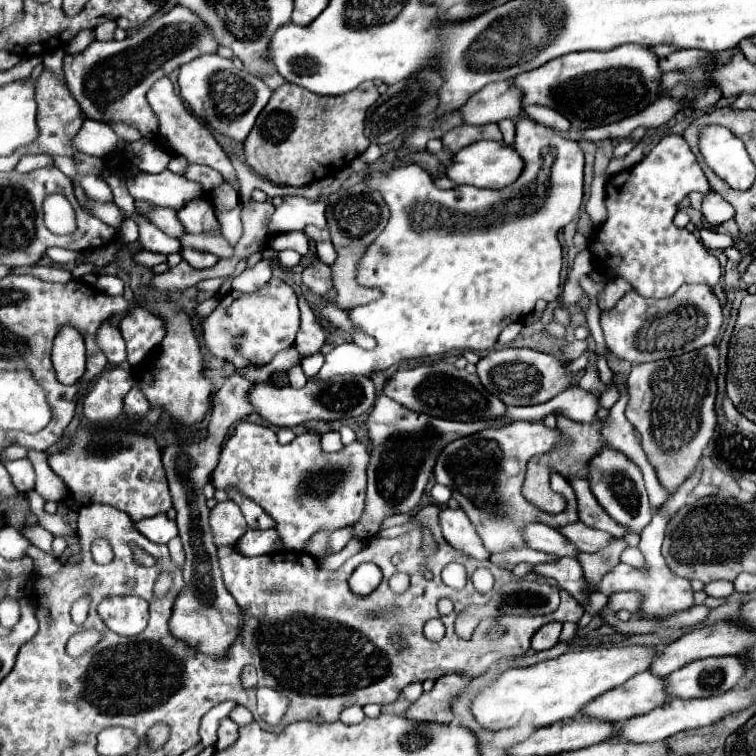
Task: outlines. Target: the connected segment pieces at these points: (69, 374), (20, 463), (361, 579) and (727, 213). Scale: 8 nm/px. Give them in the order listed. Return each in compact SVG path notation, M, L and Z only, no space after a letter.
M61 326L55 336L53 366L63 384L75 384L85 372L85 344L79 330Z
M11 460L5 464L7 472L11 474L13 486L17 486L17 490L33 490L35 484L35 474L33 474L33 466L29 460Z
M361 564L349 578L349 586L355 594L367 596L371 594L381 582L381 570L375 564Z
M709 192L705 198L703 198L703 216L705 220L711 224L711 226L719 226L727 220L731 220L735 216L735 210L729 202L725 202L719 194L715 192Z

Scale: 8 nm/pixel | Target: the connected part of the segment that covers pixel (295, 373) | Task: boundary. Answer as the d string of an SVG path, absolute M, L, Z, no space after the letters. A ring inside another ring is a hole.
M293 366L293 368L287 372L287 376L289 376L289 382L291 382L293 388L301 388L301 386L307 382L307 376L303 374L301 366Z

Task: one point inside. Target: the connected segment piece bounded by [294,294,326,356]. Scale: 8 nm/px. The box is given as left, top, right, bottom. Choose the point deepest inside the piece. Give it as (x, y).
(311, 336)

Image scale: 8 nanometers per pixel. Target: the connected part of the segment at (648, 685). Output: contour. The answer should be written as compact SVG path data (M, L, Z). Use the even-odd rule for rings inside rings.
M643 672L635 674L635 678L629 678L615 690L607 690L603 698L595 698L595 702L589 702L575 718L587 716L599 718L601 722L623 722L627 718L647 714L663 702L663 678Z

